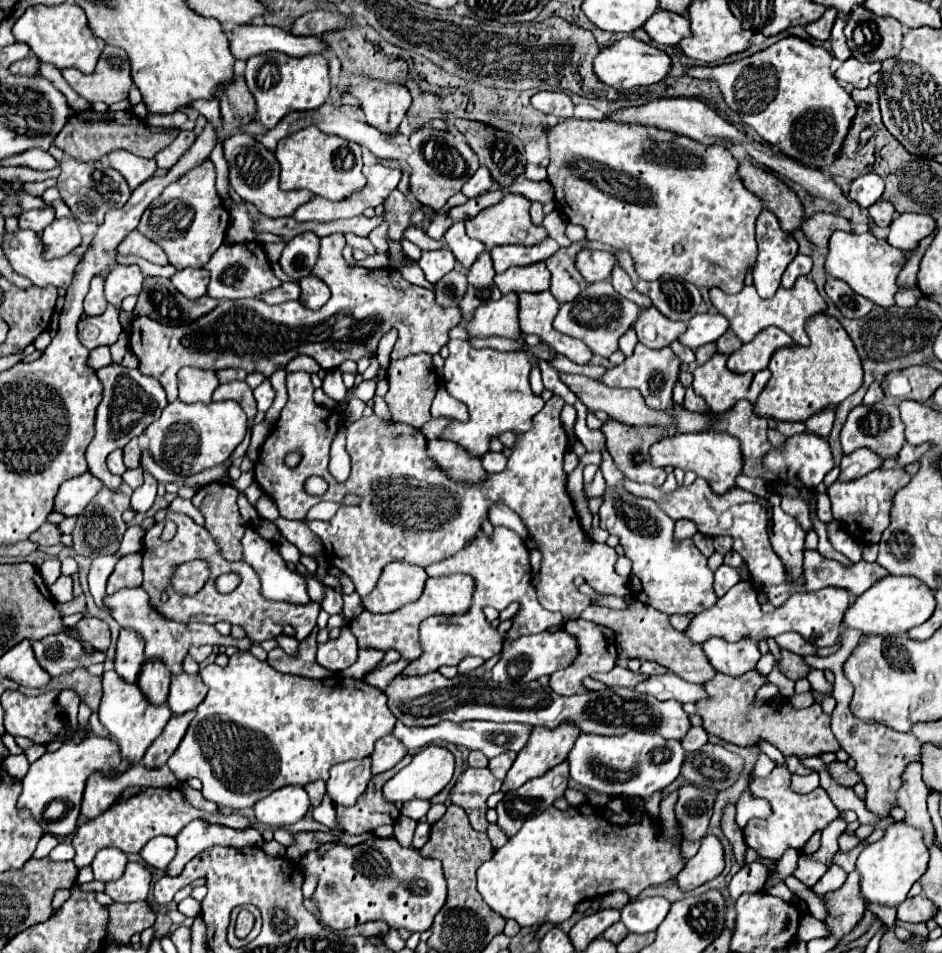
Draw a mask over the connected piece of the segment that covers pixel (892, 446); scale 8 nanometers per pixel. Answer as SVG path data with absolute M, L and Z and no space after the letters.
M877 402L873 406L857 406L855 410L851 410L851 414L841 430L841 444L843 444L845 454L849 454L857 448L869 448L869 450L877 450L877 454L881 454L885 460L897 456L901 446L905 444L903 422L899 418L897 404Z

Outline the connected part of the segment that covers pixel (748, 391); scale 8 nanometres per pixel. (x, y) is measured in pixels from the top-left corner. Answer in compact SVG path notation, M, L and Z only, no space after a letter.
M717 352L709 362L705 362L703 366L697 366L695 372L693 372L693 390L695 390L697 396L701 396L707 402L707 406L711 408L713 414L727 412L741 398L747 398L749 402L755 402L757 396L761 394L761 390L765 388L767 380L771 378L769 370L761 370L757 374L751 374L751 372L747 372L747 374L735 374L725 364L727 364L727 356Z

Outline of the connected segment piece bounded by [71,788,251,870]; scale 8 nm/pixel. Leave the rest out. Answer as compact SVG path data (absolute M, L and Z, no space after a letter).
M127 788L123 790L117 800L113 802L113 806L101 814L99 818L95 820L87 820L85 824L81 824L75 832L73 832L73 838L71 838L71 844L75 846L75 866L81 870L85 866L91 864L93 856L97 854L97 850L101 848L109 848L109 846L115 846L119 850L123 850L125 854L138 854L141 848L155 836L161 836L161 834L167 834L167 836L175 836L183 830L185 824L189 824L191 820L205 820L209 824L217 824L217 826L227 826L227 828L233 828L233 830L247 830L251 828L251 822L247 816L243 816L241 812L229 812L225 814L223 810L217 810L217 812L205 812L205 810L197 810L193 808L183 792L179 788Z

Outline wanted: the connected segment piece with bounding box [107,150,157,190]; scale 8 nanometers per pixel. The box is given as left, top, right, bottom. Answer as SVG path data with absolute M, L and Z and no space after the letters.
M119 150L117 154L109 154L107 158L109 166L113 166L117 172L121 172L121 176L127 180L129 188L135 190L139 184L143 184L145 180L153 178L155 170L157 170L157 162L155 160L145 160L145 158L137 158L135 154L129 154L125 150Z

